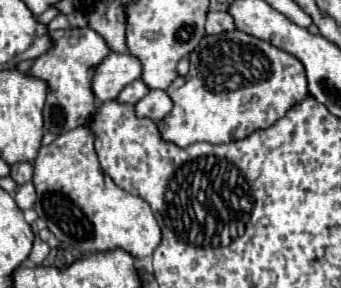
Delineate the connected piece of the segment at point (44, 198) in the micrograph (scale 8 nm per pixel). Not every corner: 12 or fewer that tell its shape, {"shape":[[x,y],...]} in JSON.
{"shape":[[86,126],[38,150],[36,212],[64,246],[152,256],[150,206]]}

